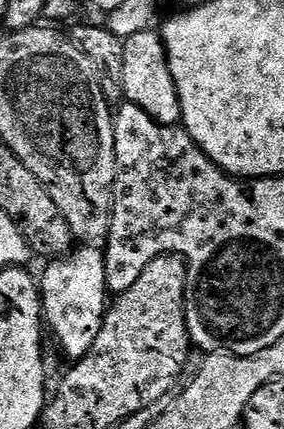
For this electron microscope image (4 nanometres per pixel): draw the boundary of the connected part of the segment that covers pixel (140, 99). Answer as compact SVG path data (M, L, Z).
M152 28L139 31L139 35L124 38L123 47L123 83L121 92L128 104L139 107L151 115L160 125L175 125L181 121L181 104L175 79L171 75L169 55L165 49L165 40L160 32Z

